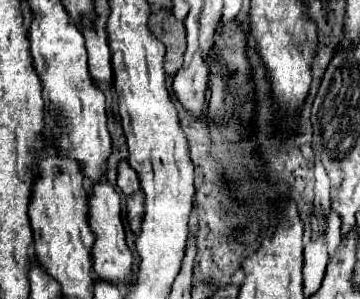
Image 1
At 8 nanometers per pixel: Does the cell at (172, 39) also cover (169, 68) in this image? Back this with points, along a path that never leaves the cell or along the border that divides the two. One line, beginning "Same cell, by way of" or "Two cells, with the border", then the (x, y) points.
Same cell, by way of (174, 54)

